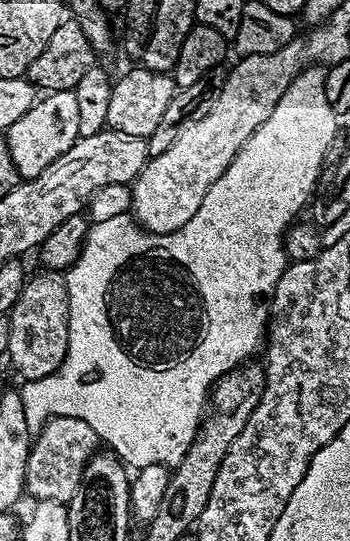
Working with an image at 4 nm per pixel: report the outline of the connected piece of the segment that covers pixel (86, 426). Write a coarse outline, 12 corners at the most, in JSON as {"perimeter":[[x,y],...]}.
{"perimeter":[[77,417],[35,434],[24,488],[36,501],[72,500],[97,452]]}

